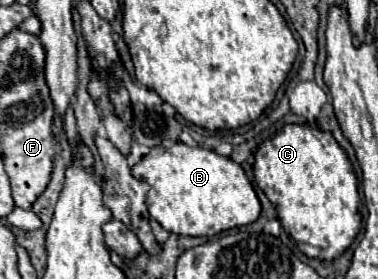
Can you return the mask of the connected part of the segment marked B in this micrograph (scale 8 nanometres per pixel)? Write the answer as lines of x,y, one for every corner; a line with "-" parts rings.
174,143
170,149
152,147
138,165
132,167
132,175
140,181
146,181
152,191
148,191
148,211
154,221
158,221
166,231
190,237
214,237
222,231
254,223
260,215
260,201
248,181
244,169
228,157
218,155
212,149
188,147
184,143

